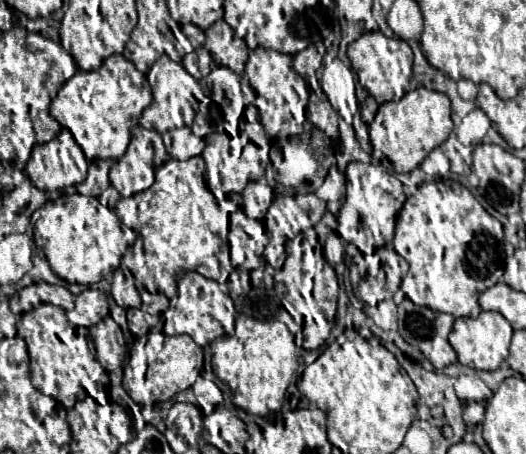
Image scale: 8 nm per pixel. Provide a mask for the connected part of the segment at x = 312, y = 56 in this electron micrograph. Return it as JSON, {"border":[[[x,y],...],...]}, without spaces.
{"border":[[[311,44],[311,48],[305,48],[303,52],[297,52],[293,56],[293,68],[299,76],[313,74],[321,68],[323,56],[317,51],[317,48]]]}

